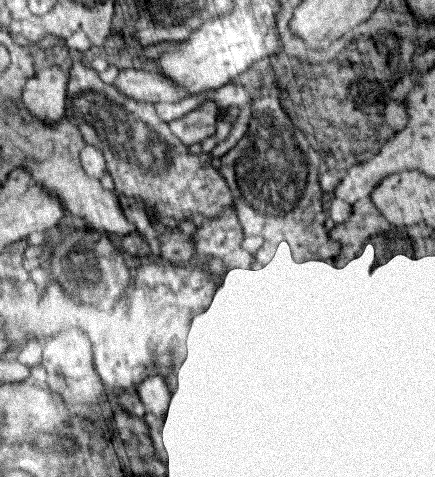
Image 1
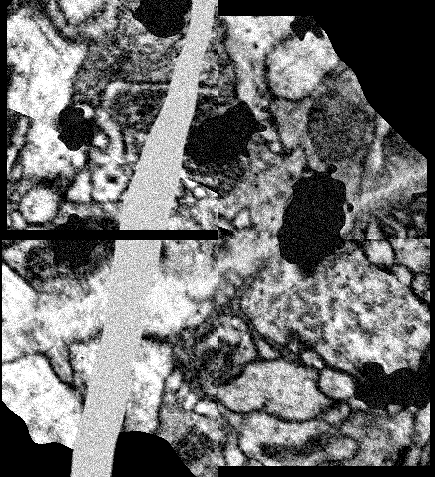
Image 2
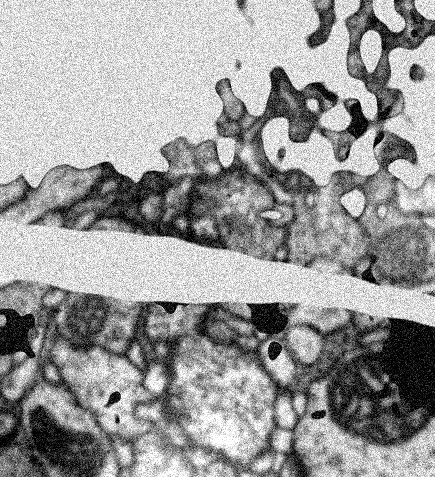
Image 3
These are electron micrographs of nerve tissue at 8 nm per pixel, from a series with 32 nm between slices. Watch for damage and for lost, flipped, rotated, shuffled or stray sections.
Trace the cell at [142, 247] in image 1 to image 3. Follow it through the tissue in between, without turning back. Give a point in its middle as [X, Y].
[151, 206]

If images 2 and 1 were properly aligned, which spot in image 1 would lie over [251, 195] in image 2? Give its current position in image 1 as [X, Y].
[277, 232]

